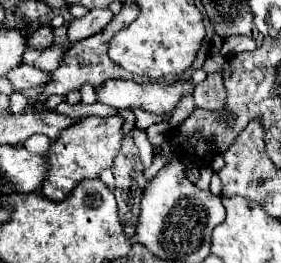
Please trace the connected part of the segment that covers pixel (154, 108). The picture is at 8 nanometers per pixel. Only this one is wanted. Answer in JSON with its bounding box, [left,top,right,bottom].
[95,79,193,115]

